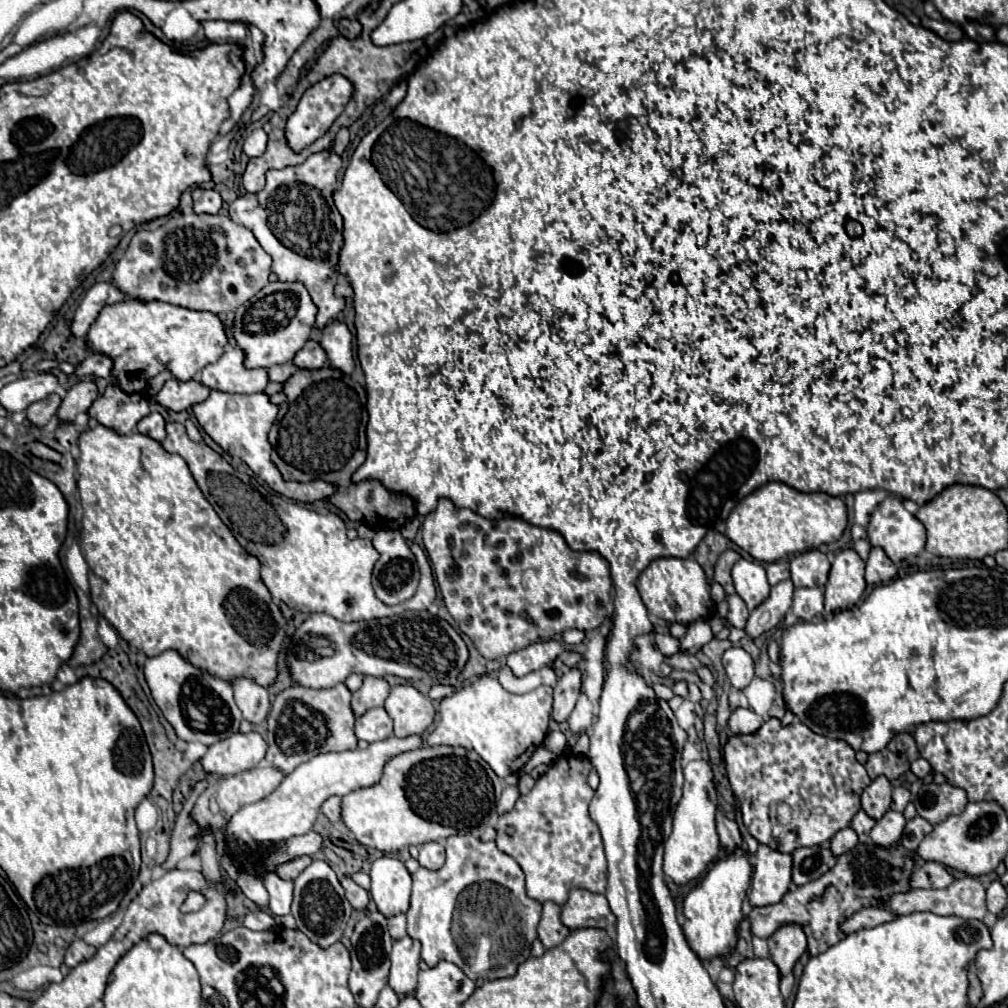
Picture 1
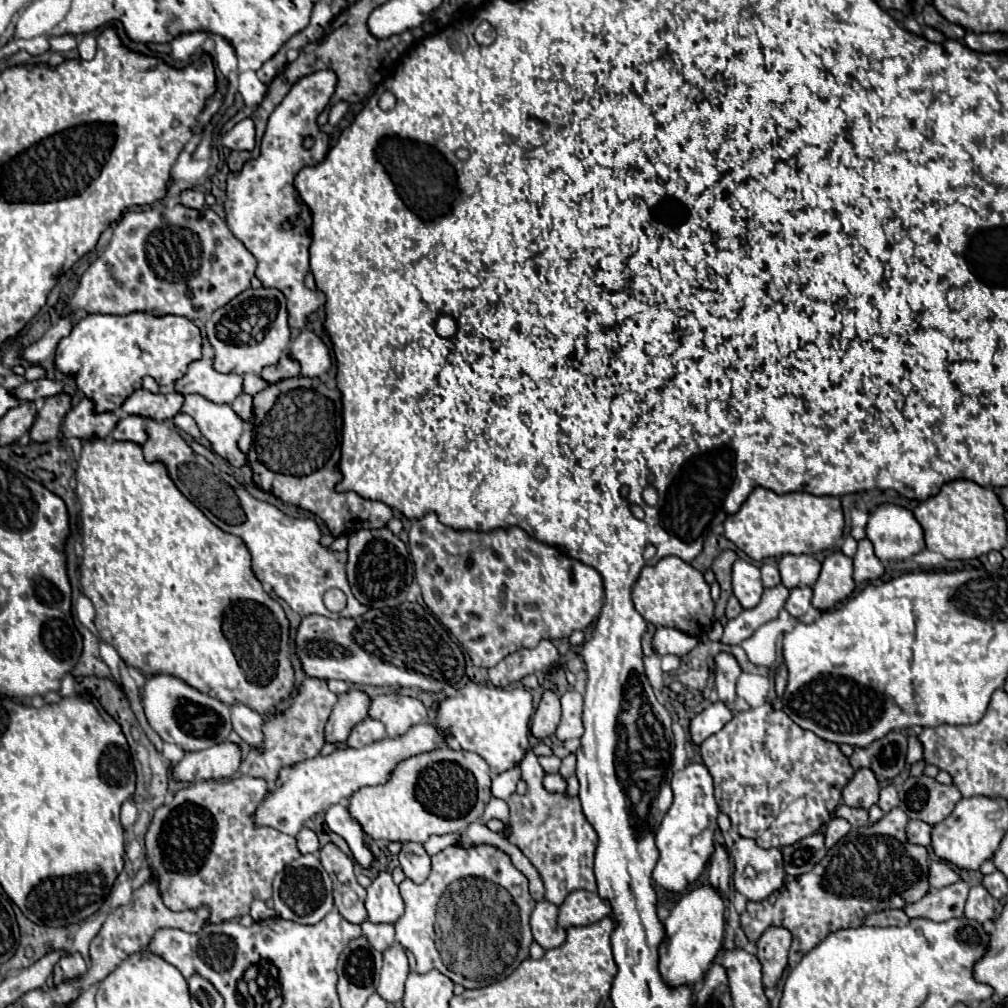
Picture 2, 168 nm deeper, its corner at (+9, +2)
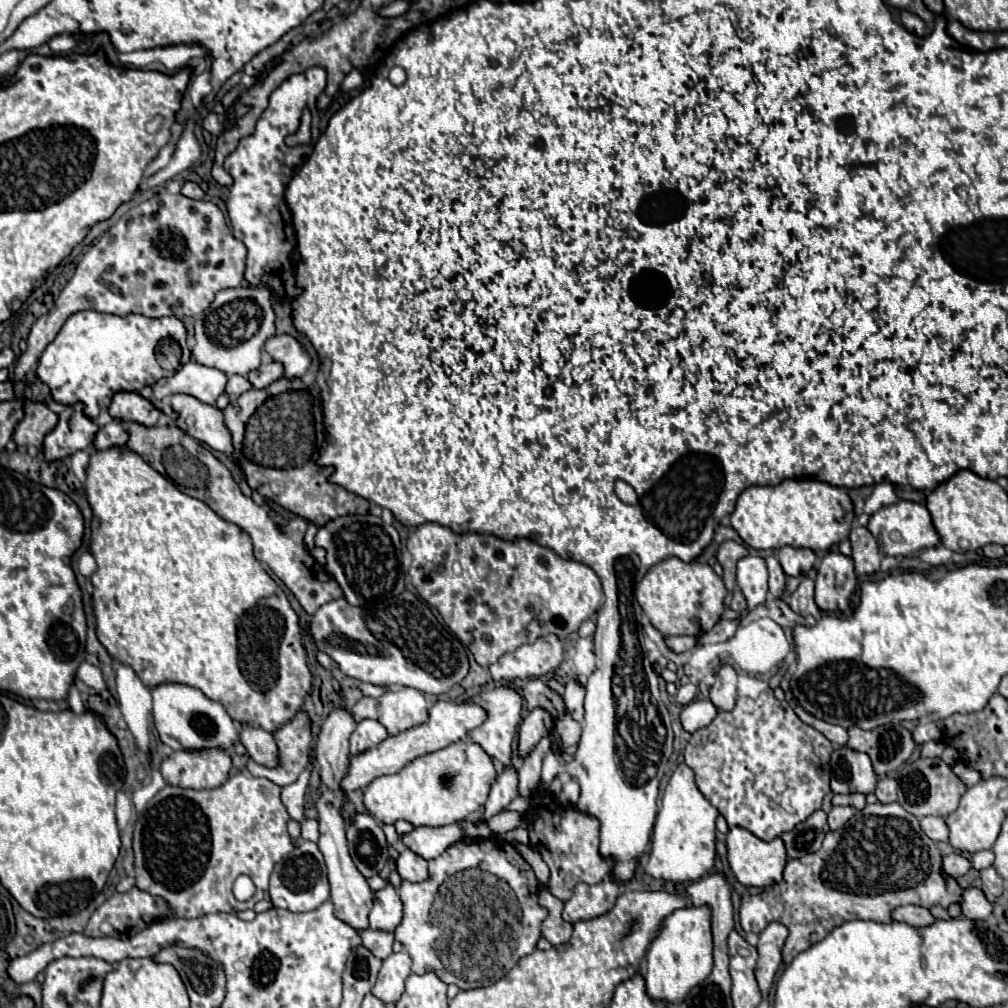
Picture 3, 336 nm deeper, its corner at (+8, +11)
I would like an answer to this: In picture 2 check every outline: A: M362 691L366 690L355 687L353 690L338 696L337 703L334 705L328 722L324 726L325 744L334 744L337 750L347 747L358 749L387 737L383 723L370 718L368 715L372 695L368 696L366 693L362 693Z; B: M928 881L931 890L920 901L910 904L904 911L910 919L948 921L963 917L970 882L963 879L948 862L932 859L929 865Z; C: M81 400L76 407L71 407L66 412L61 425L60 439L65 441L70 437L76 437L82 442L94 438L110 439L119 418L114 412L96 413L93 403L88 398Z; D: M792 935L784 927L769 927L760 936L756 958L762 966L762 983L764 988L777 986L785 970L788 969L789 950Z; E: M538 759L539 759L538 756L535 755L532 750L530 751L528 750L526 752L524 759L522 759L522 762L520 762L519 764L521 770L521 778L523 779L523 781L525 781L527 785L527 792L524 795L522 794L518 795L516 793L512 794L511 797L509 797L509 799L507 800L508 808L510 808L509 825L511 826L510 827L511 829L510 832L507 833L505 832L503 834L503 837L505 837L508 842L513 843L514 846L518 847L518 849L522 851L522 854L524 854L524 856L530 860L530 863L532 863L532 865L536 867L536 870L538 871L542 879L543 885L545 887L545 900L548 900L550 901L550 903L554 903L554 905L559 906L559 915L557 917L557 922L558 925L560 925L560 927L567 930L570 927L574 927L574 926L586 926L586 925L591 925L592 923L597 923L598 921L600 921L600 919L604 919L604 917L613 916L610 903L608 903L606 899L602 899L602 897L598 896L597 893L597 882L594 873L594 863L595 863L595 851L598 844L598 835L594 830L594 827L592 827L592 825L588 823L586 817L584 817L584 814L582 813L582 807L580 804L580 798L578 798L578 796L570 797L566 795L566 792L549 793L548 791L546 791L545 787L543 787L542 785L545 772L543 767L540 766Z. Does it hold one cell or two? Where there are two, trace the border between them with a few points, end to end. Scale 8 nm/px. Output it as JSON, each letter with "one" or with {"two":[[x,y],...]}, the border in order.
{"A":{"two":[[368,716],[349,732],[346,739],[347,746]]},"B":{"two":[[962,879],[942,888],[931,890]]},"C":"one","D":"one","E":{"two":[[596,892],[585,889],[573,890],[563,900],[561,906]]}}

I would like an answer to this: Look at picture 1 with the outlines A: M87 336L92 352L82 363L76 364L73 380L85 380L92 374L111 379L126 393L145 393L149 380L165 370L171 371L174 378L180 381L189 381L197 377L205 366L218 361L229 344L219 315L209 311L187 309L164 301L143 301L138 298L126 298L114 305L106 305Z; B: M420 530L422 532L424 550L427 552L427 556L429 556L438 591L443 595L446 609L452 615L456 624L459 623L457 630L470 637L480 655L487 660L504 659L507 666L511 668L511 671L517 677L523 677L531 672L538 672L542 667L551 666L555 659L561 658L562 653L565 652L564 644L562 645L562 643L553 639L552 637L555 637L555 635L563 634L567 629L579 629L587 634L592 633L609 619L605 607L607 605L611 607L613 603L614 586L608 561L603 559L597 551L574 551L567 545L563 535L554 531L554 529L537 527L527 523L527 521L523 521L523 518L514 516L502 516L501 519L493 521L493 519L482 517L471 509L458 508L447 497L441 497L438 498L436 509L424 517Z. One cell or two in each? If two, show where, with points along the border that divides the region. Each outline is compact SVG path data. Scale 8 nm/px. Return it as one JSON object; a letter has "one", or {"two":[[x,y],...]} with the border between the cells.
{"A":{"two":[[92,352],[103,352],[112,360],[111,374],[113,380]]},"B":{"two":[[551,638],[532,641],[511,652],[504,659]]}}

